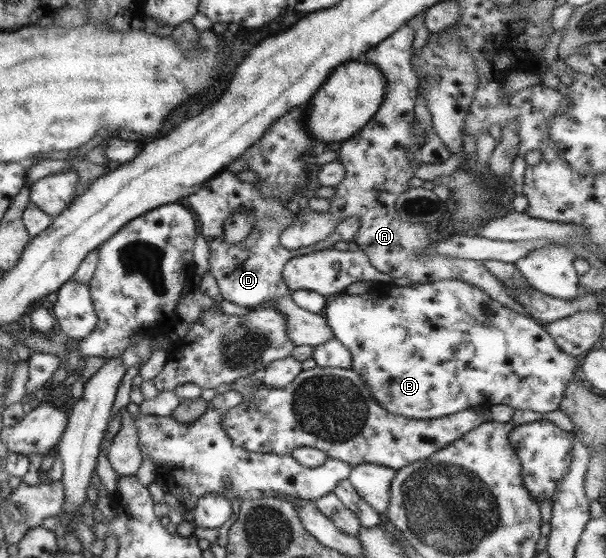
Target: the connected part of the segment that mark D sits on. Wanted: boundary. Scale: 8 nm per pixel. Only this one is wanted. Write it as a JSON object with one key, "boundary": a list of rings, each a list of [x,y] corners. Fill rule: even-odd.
{"boundary":[[[224,169],[215,174],[193,194],[186,196],[186,201],[194,215],[198,217],[200,235],[209,245],[208,272],[216,280],[223,299],[234,305],[247,307],[248,310],[260,308],[260,305],[274,301],[271,307],[277,309],[285,317],[286,337],[294,346],[314,347],[333,337],[324,317],[304,311],[292,301],[291,291],[284,285],[281,271],[284,264],[293,257],[328,249],[336,242],[351,241],[359,228],[356,216],[340,218],[324,239],[312,245],[305,248],[284,249],[280,245],[279,237],[285,228],[295,221],[295,214],[273,197],[264,199],[253,188],[252,183],[240,182],[229,170]],[[232,212],[244,212],[255,217],[249,236],[236,245],[230,245],[222,239],[223,221]]]}

